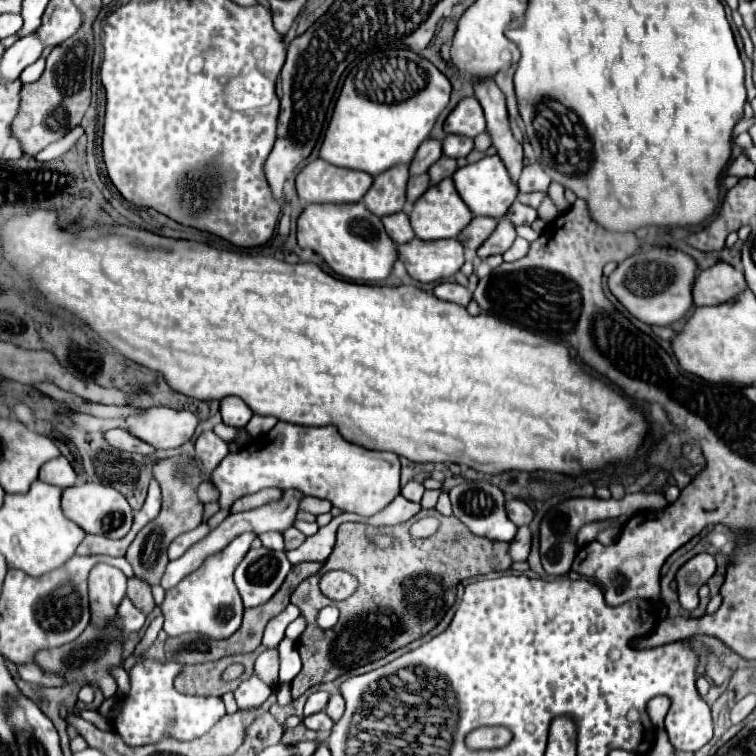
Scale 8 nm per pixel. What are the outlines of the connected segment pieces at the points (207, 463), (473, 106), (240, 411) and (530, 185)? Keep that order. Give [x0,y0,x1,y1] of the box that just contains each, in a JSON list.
[[195,431,229,473],[443,97,485,137],[221,397,253,429],[517,163,551,193]]

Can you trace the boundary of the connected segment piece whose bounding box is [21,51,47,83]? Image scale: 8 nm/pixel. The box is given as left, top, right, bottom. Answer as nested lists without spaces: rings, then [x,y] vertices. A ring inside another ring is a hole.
[[[47,51],[39,57],[39,61],[35,61],[33,65],[29,65],[29,67],[21,73],[21,81],[23,81],[23,83],[33,83],[33,81],[37,81],[37,79],[41,77],[41,73],[43,73],[43,69],[45,69],[45,57],[47,57]]]

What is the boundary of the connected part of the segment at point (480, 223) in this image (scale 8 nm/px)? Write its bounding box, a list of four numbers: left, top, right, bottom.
[457,217,497,249]

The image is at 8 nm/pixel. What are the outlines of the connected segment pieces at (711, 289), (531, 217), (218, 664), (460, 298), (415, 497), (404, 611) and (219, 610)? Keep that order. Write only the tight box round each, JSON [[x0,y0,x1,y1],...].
[[693,263,747,307],[505,201,537,227],[175,647,266,697],[433,283,473,307],[401,481,425,503],[291,509,511,699],[161,533,253,639]]

